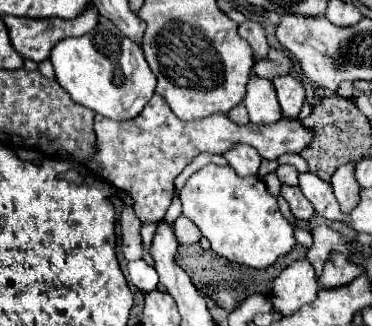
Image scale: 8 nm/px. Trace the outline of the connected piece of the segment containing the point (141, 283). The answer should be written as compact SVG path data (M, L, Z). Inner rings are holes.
M132 260L128 262L128 272L130 272L130 282L136 290L140 292L150 292L156 290L158 286L158 272L148 266L144 260Z

